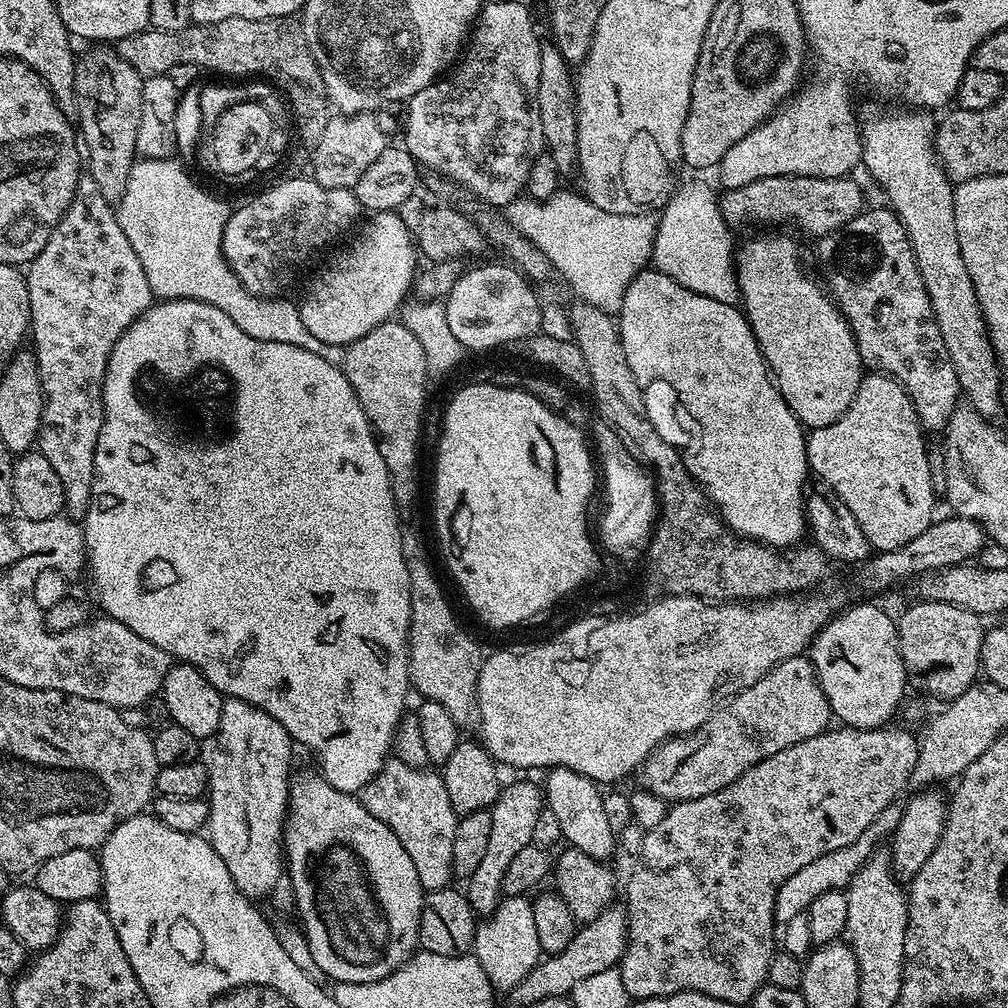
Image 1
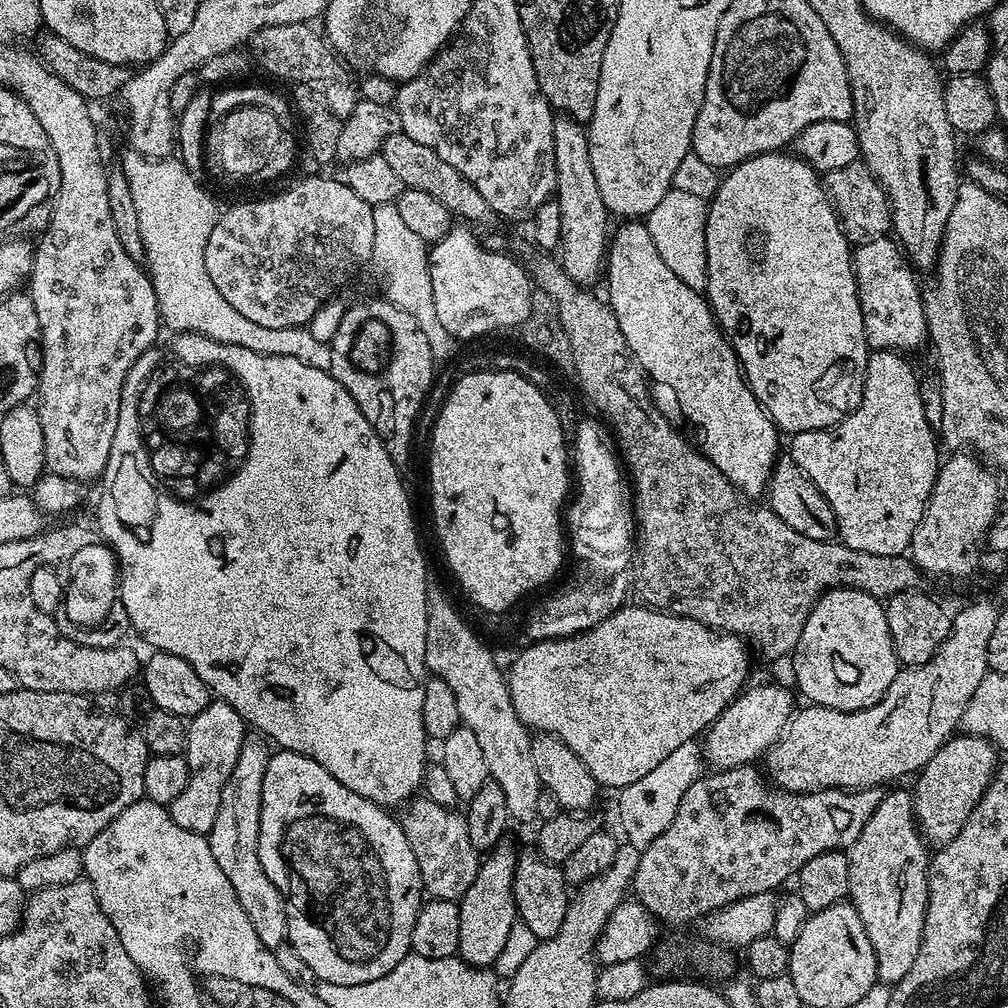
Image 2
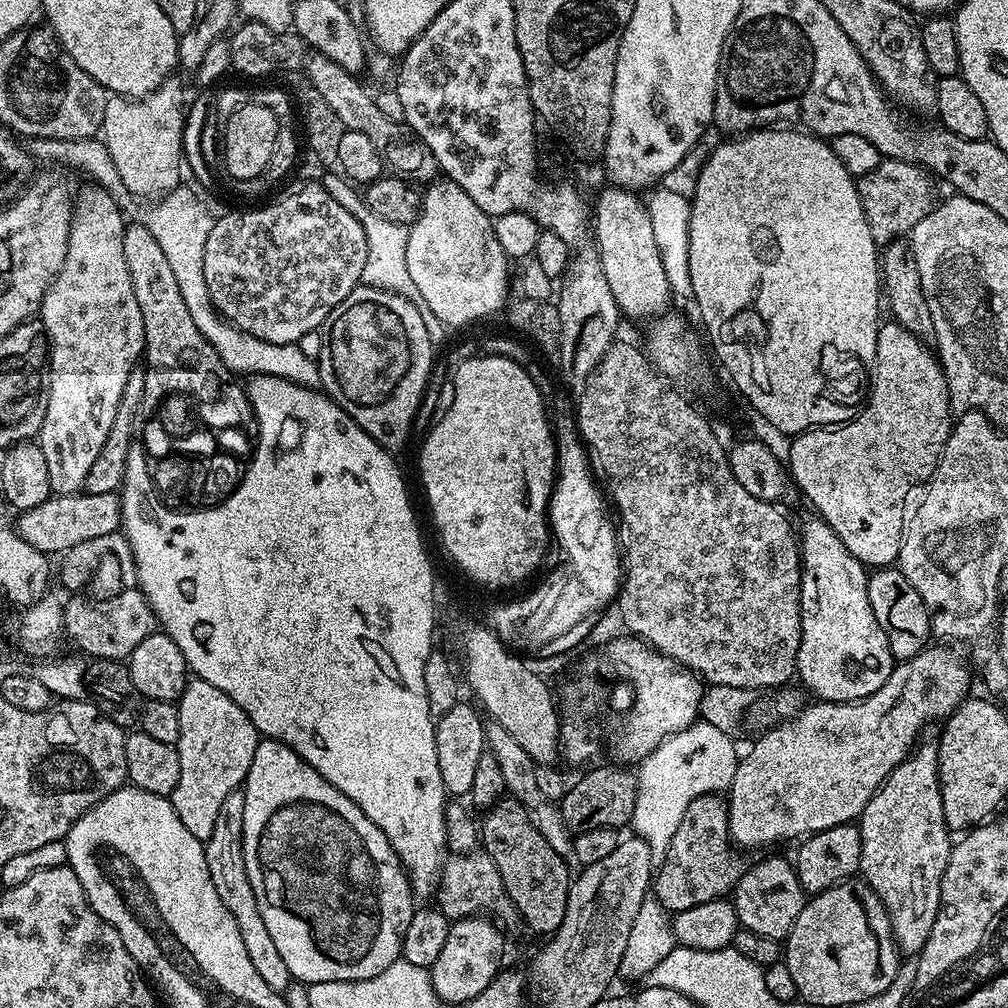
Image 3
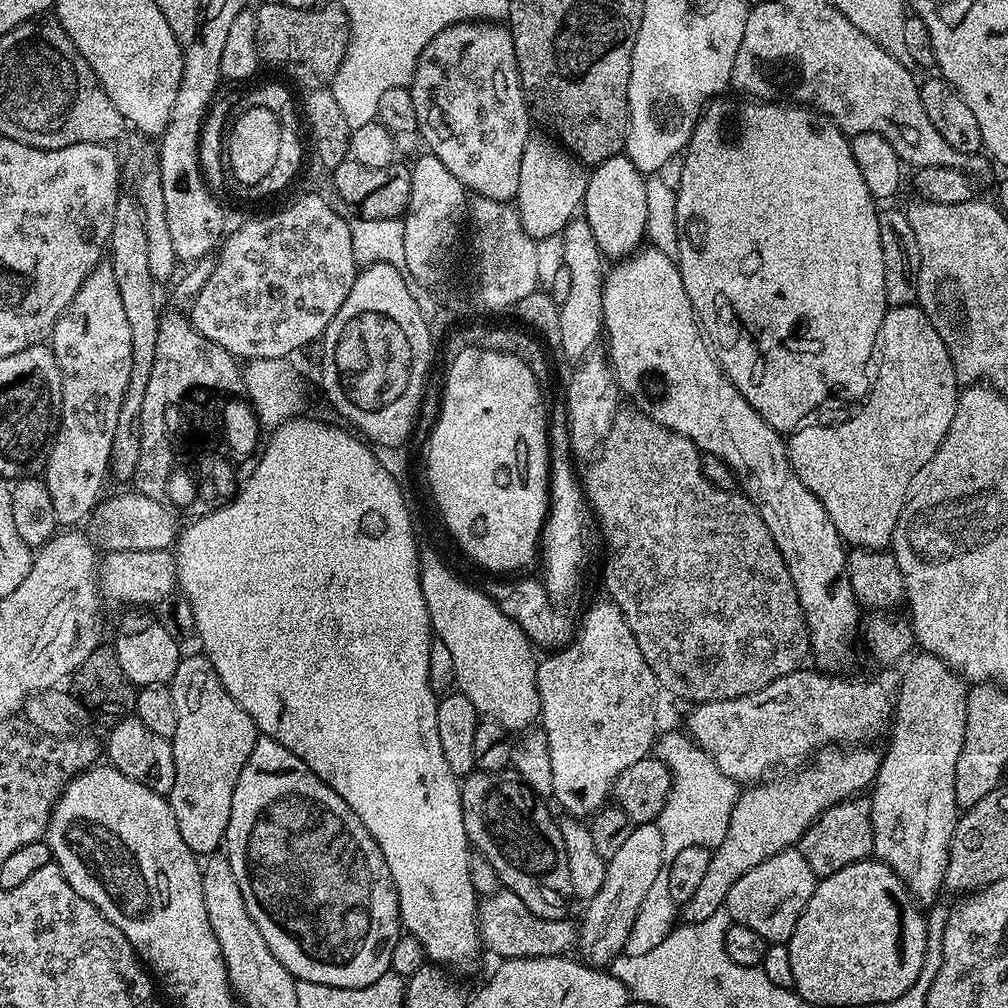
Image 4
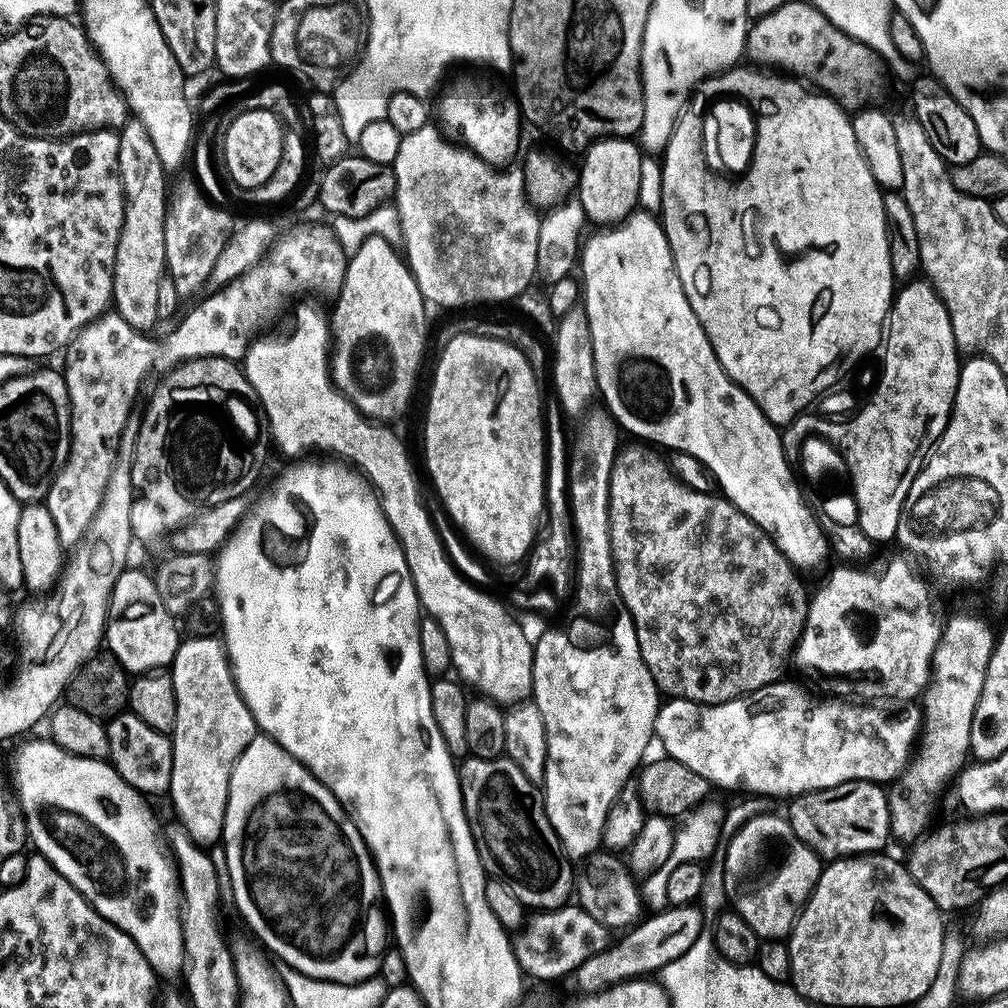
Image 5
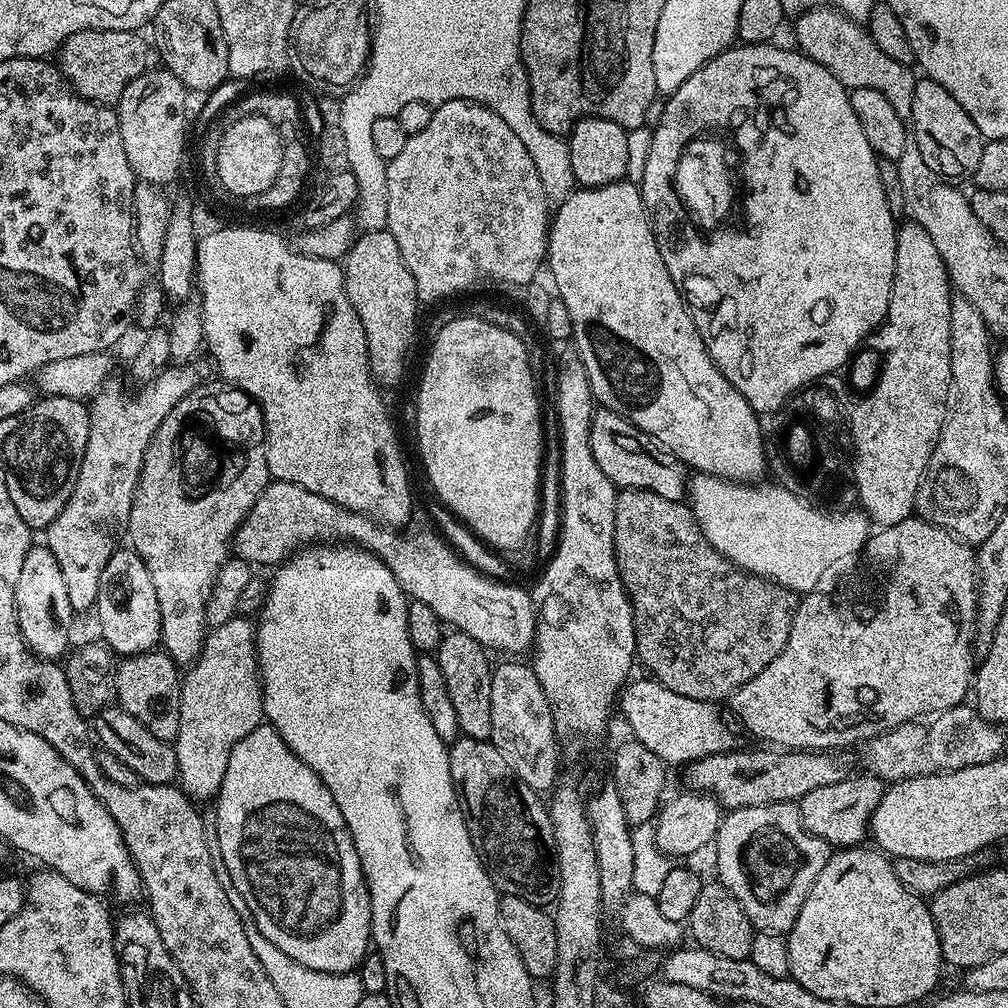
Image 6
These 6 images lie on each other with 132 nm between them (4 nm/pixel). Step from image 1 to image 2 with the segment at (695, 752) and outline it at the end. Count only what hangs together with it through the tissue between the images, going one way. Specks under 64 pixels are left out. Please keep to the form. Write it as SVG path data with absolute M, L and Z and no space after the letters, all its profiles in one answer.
M776 684L741 691L702 736L703 759L716 770L742 768L759 761L784 732L794 711L792 696Z

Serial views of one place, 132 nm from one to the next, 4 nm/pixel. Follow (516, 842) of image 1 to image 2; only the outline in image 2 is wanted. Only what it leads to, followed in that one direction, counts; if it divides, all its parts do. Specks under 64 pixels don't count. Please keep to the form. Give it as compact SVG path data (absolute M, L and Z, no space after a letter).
M501 842L487 853L480 861L480 869L470 882L470 890L460 897L460 917L458 918L459 957L476 968L495 965L498 954L502 954L502 946L506 946L506 938L512 927L518 923L516 899L514 898L514 874L518 852Z

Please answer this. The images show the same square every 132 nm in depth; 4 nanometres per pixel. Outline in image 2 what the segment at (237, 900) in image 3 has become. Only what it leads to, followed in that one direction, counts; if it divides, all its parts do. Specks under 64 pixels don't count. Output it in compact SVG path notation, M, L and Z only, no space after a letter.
M245 739L241 746L238 760L234 762L234 770L231 771L226 786L222 786L222 806L218 806L218 818L214 818L214 826L207 838L210 850L214 854L214 862L218 862L218 870L222 870L222 874L226 874L230 881L230 886L234 886L234 894L238 894L238 902L242 910L246 910L246 918L250 918L254 934L258 934L260 941L268 948L276 950L279 949L280 943L285 943L288 927L284 899L280 897L278 886L274 886L274 882L266 878L262 862L258 862L262 777L266 774L270 748L263 739L255 739Z

